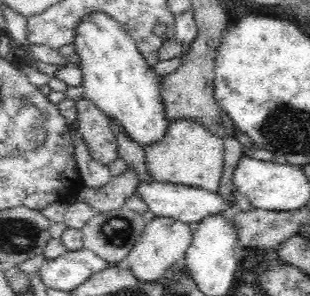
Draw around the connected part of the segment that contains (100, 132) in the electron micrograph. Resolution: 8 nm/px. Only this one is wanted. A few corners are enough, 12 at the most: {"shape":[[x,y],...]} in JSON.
{"shape":[[92,101],[75,104],[90,156],[105,165],[119,156],[111,120]]}

